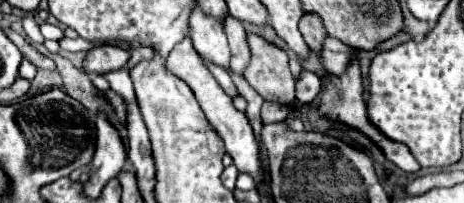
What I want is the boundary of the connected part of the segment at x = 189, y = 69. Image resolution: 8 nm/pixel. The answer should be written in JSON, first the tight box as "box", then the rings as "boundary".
{"box":[165,37,261,185],"boundary":[[[185,37],[181,43],[177,43],[173,47],[173,51],[169,53],[167,61],[165,61],[167,71],[171,71],[173,75],[177,75],[179,79],[183,79],[195,93],[201,109],[205,111],[209,123],[215,127],[215,131],[223,137],[225,141],[225,149],[227,153],[233,157],[233,163],[237,165],[239,171],[247,171],[255,177],[257,185],[261,183],[261,163],[259,163],[259,147],[257,147],[257,139],[253,135],[253,129],[245,117],[245,113],[237,111],[233,105],[233,99],[221,89],[221,85],[217,83],[217,79],[211,75],[211,71],[205,67],[203,59],[199,57],[199,53],[195,51],[195,47],[191,45],[191,39]]]}

